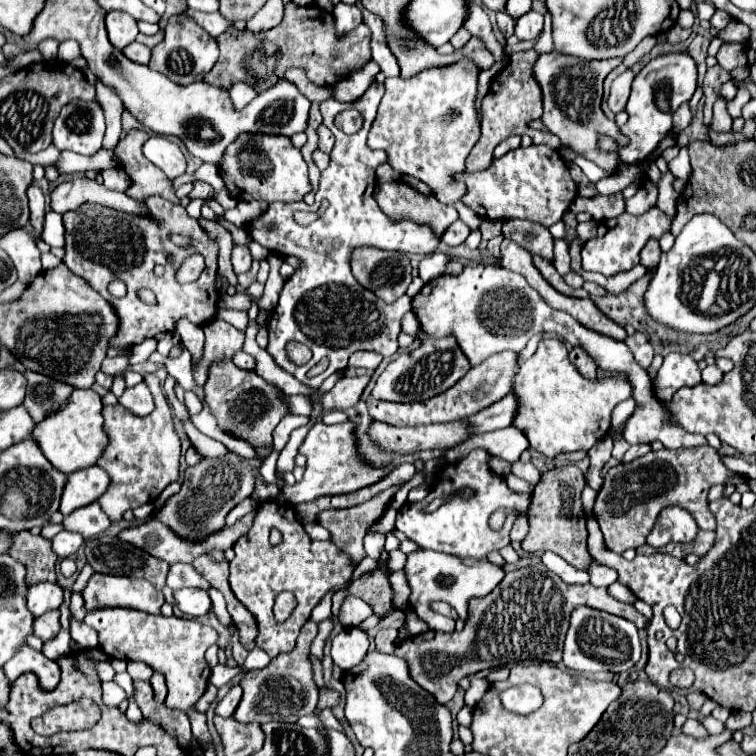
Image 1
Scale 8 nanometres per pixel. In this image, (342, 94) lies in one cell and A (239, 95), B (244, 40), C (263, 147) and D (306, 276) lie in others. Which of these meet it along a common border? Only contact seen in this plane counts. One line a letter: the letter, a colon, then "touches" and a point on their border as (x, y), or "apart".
A: apart
B: touches (349, 75)
C: apart
D: touches (353, 100)

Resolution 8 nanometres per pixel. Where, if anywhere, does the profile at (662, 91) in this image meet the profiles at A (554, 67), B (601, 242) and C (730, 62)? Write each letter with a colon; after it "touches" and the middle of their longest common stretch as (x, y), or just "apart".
A: touches (626, 136)
B: apart
C: apart

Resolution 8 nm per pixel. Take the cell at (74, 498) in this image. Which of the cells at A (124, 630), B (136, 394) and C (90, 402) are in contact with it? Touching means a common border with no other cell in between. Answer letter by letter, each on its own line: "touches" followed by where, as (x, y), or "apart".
A: apart
B: apart
C: touches (81, 468)

